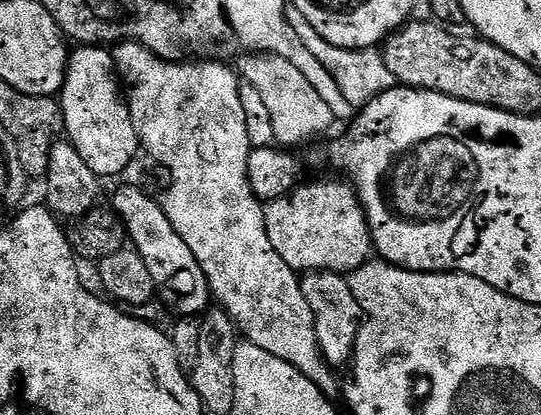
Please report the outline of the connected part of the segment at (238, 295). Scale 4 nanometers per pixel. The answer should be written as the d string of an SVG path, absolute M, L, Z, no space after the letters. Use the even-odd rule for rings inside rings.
M125 42L118 45L115 50L115 63L120 79L123 81L124 87L128 89L127 103L129 111L133 113L133 121L137 124L139 140L142 145L149 147L148 155L152 157L158 164L163 167L170 168L173 171L173 189L169 192L169 197L163 200L163 207L169 220L175 227L177 233L183 237L191 246L193 253L199 258L199 262L203 266L203 270L209 279L209 286L213 290L214 297L219 301L220 307L228 312L230 318L237 325L240 335L250 344L255 344L267 350L277 358L281 358L287 363L291 363L293 367L297 367L299 371L304 373L307 378L318 385L326 394L333 394L337 388L337 376L329 369L329 364L325 361L326 353L323 351L323 341L317 333L317 316L311 308L311 302L307 298L303 287L302 277L291 266L287 266L287 262L283 262L283 258L279 254L279 250L275 250L275 246L269 237L269 227L265 221L267 211L266 205L260 196L253 192L253 182L251 179L250 161L253 158L254 142L249 132L249 114L247 111L247 100L241 97L241 84L238 73L232 72L230 65L225 62L215 60L205 60L204 62L174 62L171 60L162 60L160 56L151 48L145 48L144 45L136 42Z

